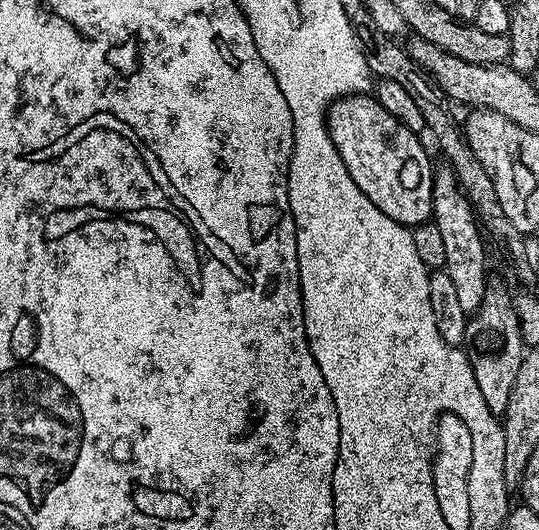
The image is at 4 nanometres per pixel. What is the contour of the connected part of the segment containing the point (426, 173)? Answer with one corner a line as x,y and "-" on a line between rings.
361,93
351,97
336,100
328,109
328,132
330,141
334,141
334,149
338,149
338,157
346,165
350,177
354,177
354,185
386,213
394,221
404,224
405,227
416,227
419,223
427,223
432,217
432,176
434,163
428,160
424,147
420,144
421,136
410,130
398,117
386,113
377,101
375,94

